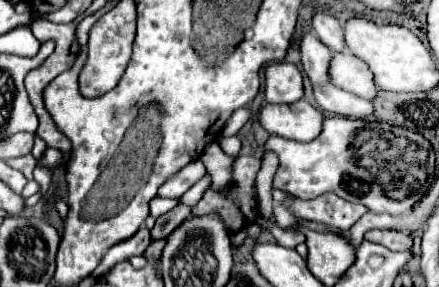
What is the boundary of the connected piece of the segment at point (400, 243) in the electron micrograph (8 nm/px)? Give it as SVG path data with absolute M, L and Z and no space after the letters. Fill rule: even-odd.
M368 230L366 240L382 244L390 250L410 250L412 248L412 234L404 230Z

